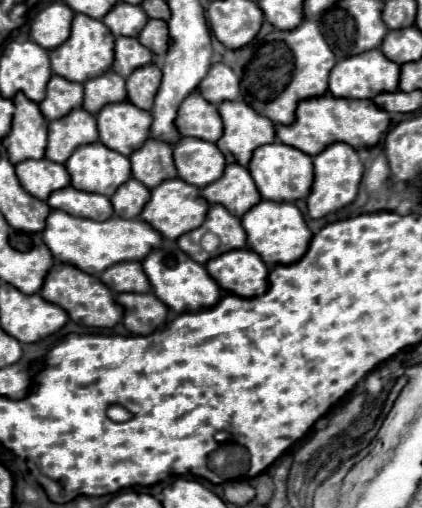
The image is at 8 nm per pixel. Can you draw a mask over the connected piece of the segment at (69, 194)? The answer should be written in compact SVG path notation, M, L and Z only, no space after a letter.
M71 185L53 191L47 203L51 209L61 209L69 215L83 215L87 219L109 219L113 215L113 205L105 195L79 191Z

